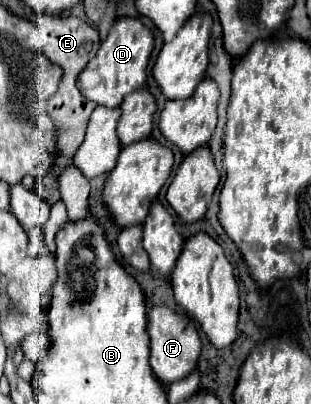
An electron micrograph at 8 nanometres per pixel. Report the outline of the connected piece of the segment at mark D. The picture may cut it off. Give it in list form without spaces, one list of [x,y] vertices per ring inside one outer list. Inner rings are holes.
[[[117,18],[109,28],[107,38],[101,42],[95,58],[79,74],[81,94],[107,108],[119,106],[127,94],[145,84],[149,56],[153,48],[153,32],[139,18]]]

